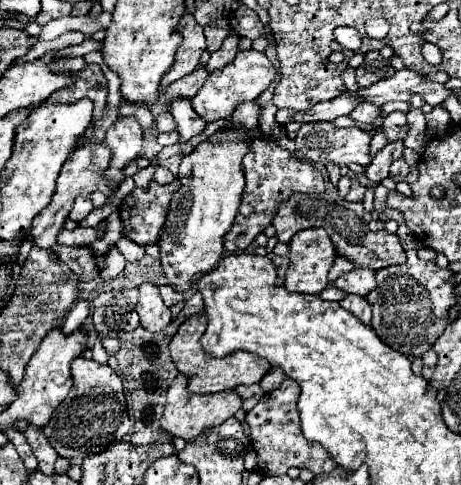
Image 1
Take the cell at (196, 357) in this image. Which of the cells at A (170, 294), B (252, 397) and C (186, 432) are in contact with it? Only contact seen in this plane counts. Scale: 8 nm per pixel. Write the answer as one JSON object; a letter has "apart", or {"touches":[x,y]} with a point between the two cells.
{"A":"apart","B":{"touches":[246,384]},"C":{"touches":[199,393]}}

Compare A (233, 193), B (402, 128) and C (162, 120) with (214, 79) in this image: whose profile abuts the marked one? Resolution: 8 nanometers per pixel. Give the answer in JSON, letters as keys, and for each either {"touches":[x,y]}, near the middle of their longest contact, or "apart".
{"A":{"touches":[241,103]},"B":"apart","C":"apart"}

